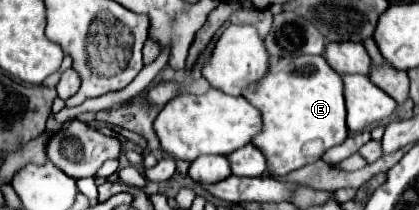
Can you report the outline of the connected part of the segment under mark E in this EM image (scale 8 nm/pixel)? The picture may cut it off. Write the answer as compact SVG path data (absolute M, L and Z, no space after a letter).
M323 56L281 58L271 62L265 78L247 86L243 98L261 110L263 128L251 142L263 152L271 174L285 176L305 164L313 164L329 148L343 144L347 138L343 80Z

